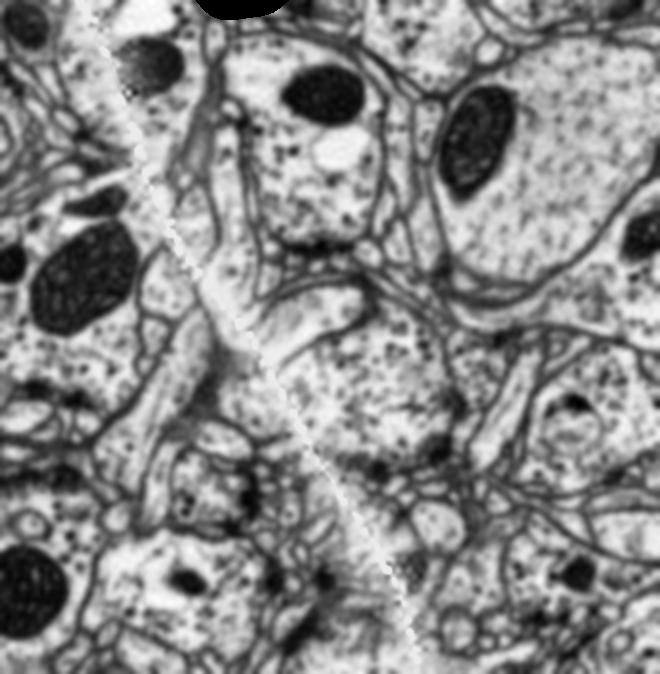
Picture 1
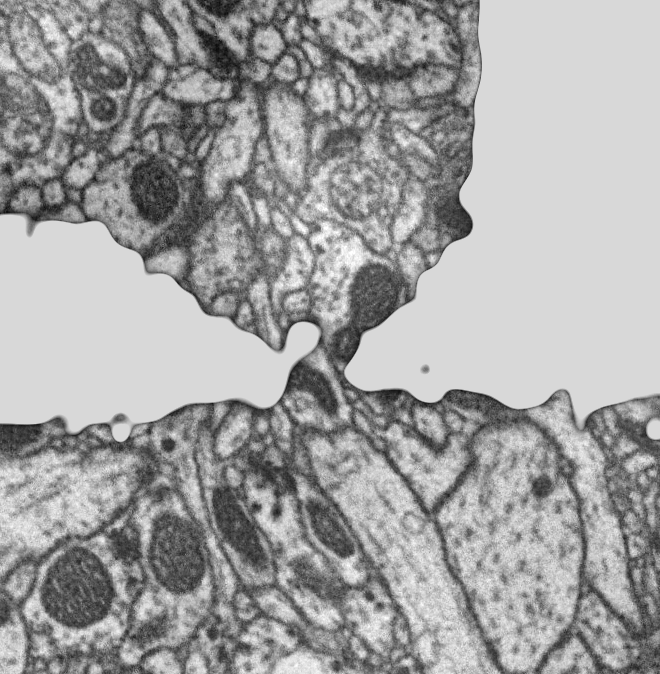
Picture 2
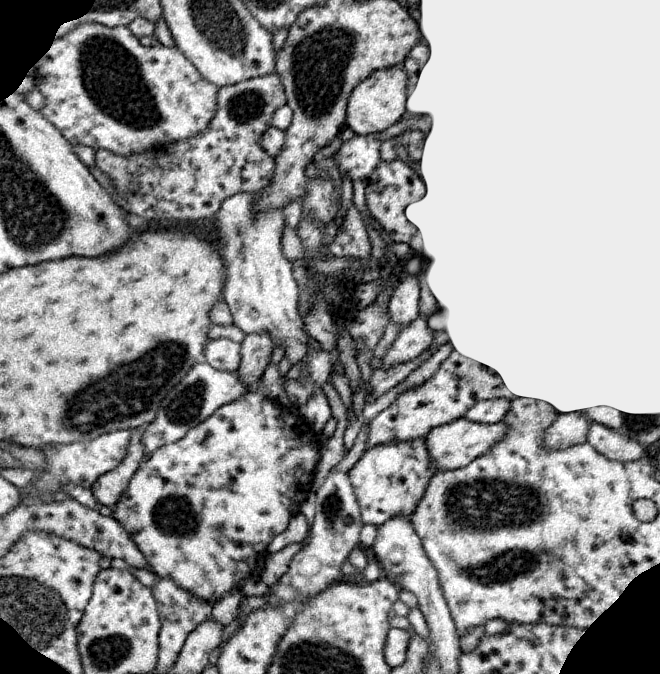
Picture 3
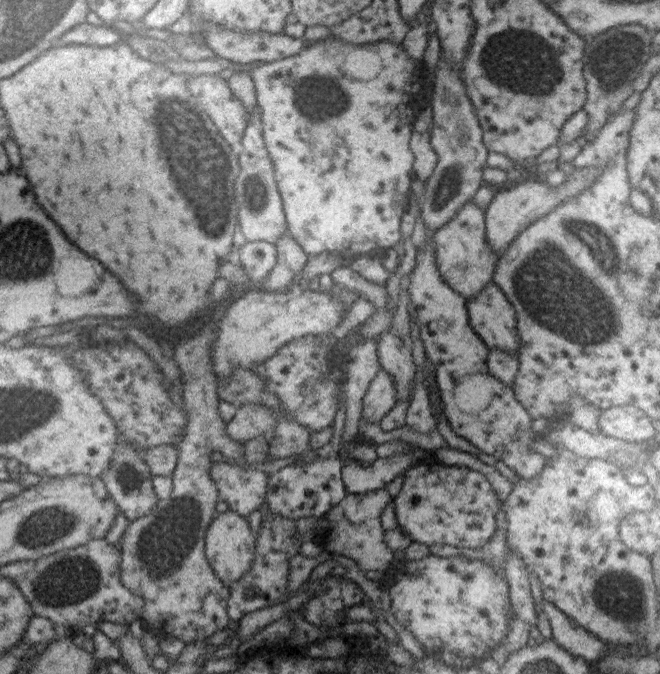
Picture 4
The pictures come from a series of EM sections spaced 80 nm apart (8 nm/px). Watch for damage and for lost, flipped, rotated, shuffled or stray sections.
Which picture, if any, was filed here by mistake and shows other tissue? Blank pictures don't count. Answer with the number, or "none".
2

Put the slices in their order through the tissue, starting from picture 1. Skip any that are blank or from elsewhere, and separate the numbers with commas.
1, 4, 3

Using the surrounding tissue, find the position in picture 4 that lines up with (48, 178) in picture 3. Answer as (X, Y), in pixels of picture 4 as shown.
(10, 297)

